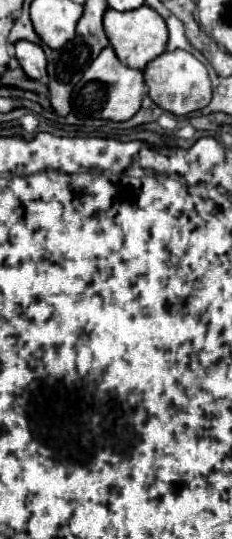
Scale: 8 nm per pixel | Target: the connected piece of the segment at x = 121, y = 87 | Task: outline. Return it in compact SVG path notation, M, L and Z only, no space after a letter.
M107 46L91 62L87 72L81 76L79 84L75 86L73 114L77 118L105 118L105 120L113 120L113 122L129 120L141 108L143 88L145 88L143 72L123 66L119 62L119 58L115 56L113 48Z

